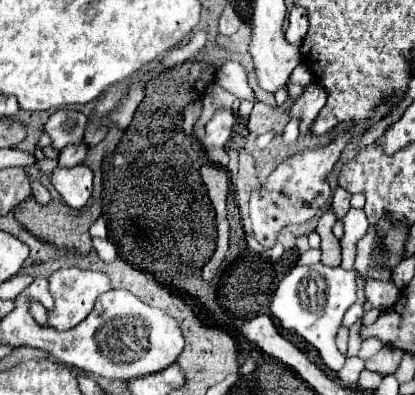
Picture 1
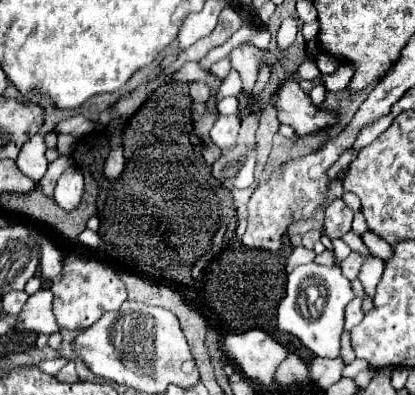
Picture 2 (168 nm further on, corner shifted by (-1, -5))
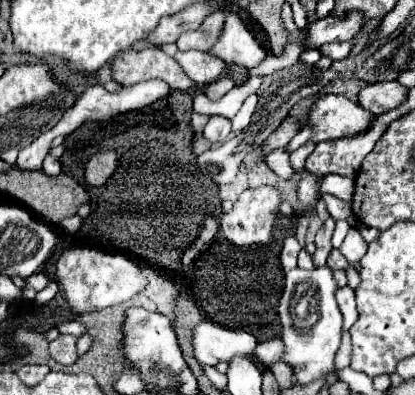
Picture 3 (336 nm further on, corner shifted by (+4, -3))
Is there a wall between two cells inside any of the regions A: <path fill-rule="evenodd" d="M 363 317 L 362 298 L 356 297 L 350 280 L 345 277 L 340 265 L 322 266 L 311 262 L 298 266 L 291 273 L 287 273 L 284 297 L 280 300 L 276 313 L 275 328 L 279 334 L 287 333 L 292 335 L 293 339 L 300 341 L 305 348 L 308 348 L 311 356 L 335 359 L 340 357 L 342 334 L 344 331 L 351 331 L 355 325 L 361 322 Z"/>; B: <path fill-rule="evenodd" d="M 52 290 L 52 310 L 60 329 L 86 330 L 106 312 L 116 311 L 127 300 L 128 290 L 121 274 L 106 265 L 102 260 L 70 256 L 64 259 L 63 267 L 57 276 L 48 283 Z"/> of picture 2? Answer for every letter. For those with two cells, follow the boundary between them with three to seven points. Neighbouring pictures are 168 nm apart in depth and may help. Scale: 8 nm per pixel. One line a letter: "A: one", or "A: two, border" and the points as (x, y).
A: two, border (355, 297), (344, 308), (344, 330)
B: one

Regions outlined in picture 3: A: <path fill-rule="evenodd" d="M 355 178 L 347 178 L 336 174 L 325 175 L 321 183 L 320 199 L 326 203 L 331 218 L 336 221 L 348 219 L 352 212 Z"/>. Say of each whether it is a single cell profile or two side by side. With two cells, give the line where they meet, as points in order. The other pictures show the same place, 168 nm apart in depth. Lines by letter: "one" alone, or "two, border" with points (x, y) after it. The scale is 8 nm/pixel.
A: two, border (322, 193), (331, 193), (339, 199), (350, 203)

